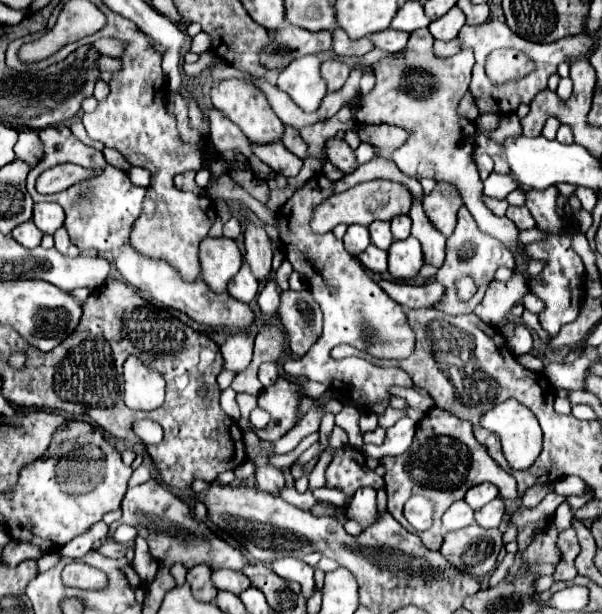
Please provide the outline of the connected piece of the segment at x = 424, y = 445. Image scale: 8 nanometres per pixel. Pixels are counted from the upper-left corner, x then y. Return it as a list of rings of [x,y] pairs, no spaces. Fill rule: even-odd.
[[[431,408],[429,412],[425,412],[425,416],[417,422],[417,432],[415,432],[413,444],[407,452],[403,452],[401,456],[383,456],[379,460],[379,464],[383,464],[387,470],[385,484],[387,484],[387,496],[389,496],[389,502],[387,502],[389,514],[401,526],[405,526],[409,532],[419,534],[421,542],[431,550],[439,550],[441,542],[443,542],[443,524],[441,524],[443,512],[455,500],[461,500],[471,486],[481,484],[481,482],[491,482],[497,486],[503,500],[519,498],[515,478],[491,460],[487,450],[475,440],[471,424],[465,420],[459,420],[457,416],[453,416],[451,412],[447,412],[443,408]],[[413,494],[423,494],[425,498],[429,498],[435,504],[433,526],[425,532],[417,532],[403,518],[403,504]]]

